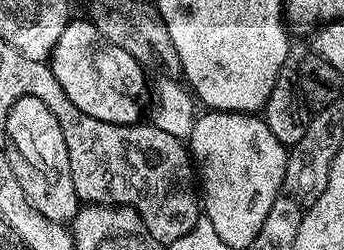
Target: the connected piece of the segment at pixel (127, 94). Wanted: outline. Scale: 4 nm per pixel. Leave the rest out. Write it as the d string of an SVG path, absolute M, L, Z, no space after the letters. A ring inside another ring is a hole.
M74 18L64 26L64 34L60 34L48 63L56 82L64 86L64 94L72 98L72 106L84 110L84 114L113 124L141 121L150 100L147 71L128 50L120 50L120 46L105 40L89 19Z

